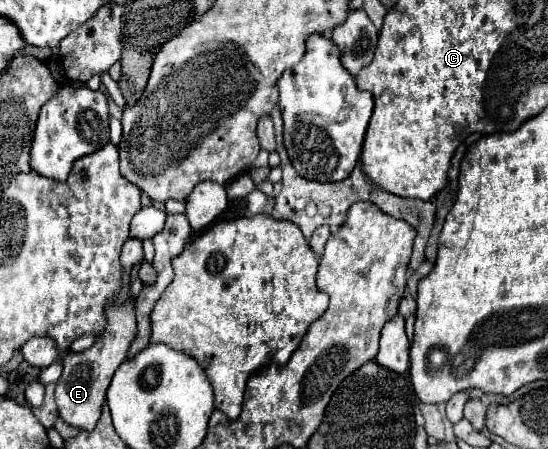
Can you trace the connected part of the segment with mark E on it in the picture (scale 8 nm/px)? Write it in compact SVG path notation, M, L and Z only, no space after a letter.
M126 239L124 247L122 247L122 267L124 267L124 287L118 295L118 299L114 301L112 307L108 307L106 317L108 317L108 325L102 331L102 335L98 337L98 343L94 343L90 349L82 351L82 353L66 353L62 357L62 377L56 383L56 405L60 411L60 417L70 423L72 427L78 429L94 429L100 413L102 413L102 403L106 399L106 387L110 385L110 379L114 375L114 371L118 369L118 365L126 359L126 351L130 347L130 341L134 339L136 327L134 327L134 301L128 295L128 283L130 283L130 271L132 267L142 261L142 241L140 239Z

